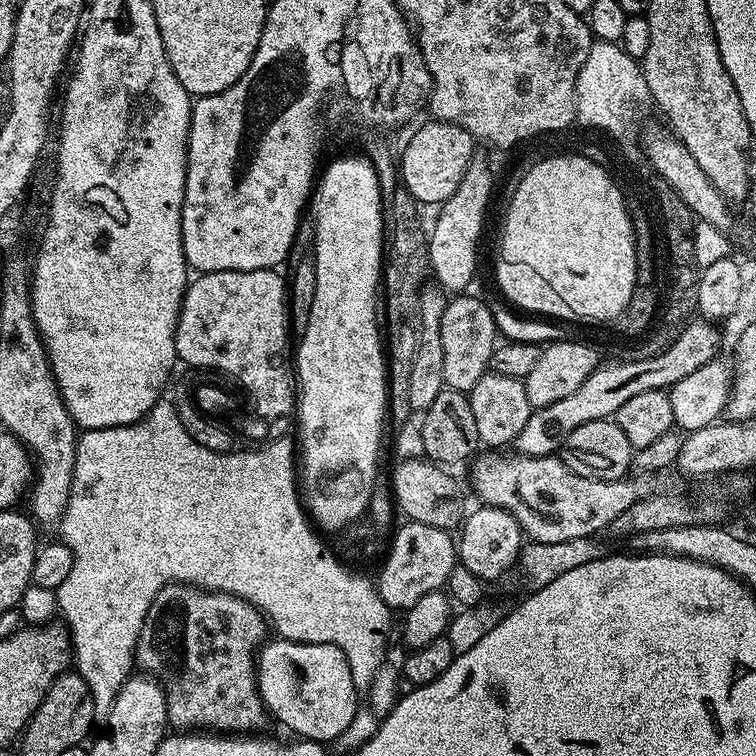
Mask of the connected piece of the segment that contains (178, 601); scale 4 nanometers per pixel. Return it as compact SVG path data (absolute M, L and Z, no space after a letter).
M168 584L146 614L134 664L164 687L173 729L256 734L270 720L256 685L258 653L267 632L270 625L264 613L234 594L210 592L192 584Z

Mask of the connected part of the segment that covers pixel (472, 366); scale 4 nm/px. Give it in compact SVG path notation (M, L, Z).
M453 295L445 312L442 313L444 386L465 394L471 392L474 386L478 386L478 378L482 378L485 372L489 371L491 355L498 345L498 331L493 309L486 301L468 295Z

